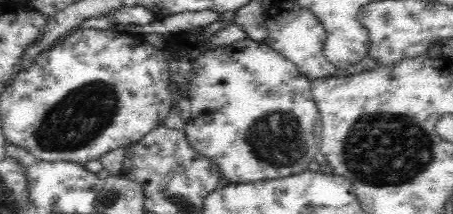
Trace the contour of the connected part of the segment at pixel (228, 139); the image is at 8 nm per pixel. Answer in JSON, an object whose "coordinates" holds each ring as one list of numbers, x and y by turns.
{"coordinates":[[249,38,239,41,235,45,229,45,229,47,219,47,219,49,213,49,213,51,203,52,194,59,191,71,188,73,184,83,184,87,186,87,184,97,189,101,190,113,190,118,185,121,183,128,187,142,195,150,195,153,215,163,220,169,220,176,225,177,230,184,251,183,265,179,283,179,309,170,309,163,315,160,315,155,320,152,320,115,311,97,311,82,312,80,301,75,290,61,275,53,269,46,262,42,251,41]]}

